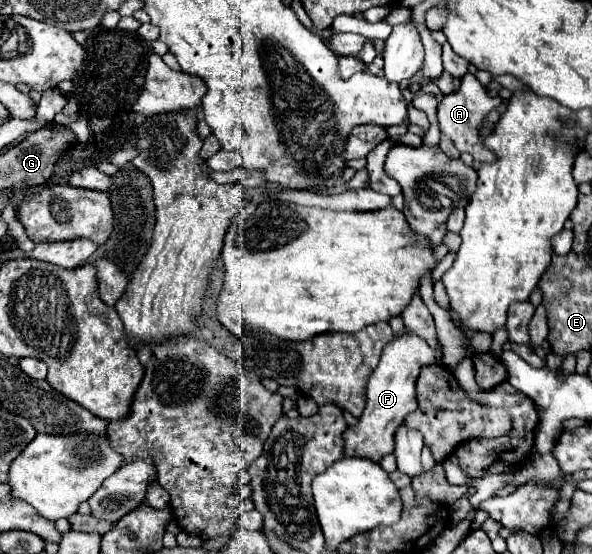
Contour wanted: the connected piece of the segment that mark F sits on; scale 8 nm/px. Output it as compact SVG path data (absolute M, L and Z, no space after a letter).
M411 330L395 334L395 338L383 348L377 368L367 380L367 402L361 418L355 426L349 426L343 434L347 442L347 456L363 456L373 462L381 460L385 454L395 450L395 432L403 424L405 416L417 410L417 392L415 382L419 370L429 364L437 364L437 358L443 354L443 346L429 346L421 336Z

